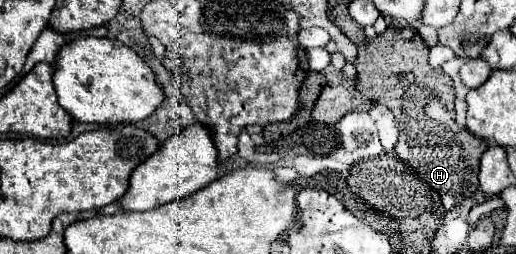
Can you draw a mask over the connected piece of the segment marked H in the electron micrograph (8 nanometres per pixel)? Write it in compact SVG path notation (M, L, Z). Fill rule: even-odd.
M387 28L365 46L359 46L353 66L357 70L357 90L379 104L385 98L385 106L395 114L399 142L393 152L413 172L419 172L419 204L427 214L433 220L443 220L463 200L475 200L475 206L485 202L487 196L479 190L477 174L479 158L489 144L455 124L453 82L443 68L429 64L429 48L419 32L411 28Z

